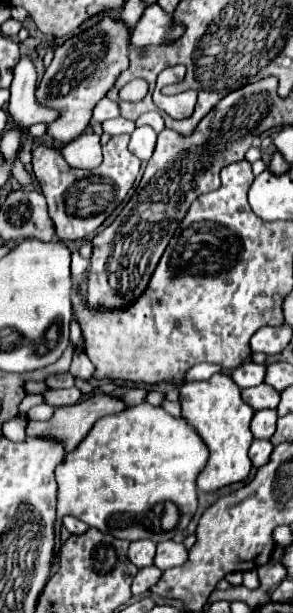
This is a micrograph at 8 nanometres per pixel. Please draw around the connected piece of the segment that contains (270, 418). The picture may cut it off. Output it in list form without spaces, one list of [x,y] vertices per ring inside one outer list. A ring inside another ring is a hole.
[[[262,409],[256,411],[250,423],[250,431],[254,433],[254,439],[270,439],[276,431],[276,409]]]

